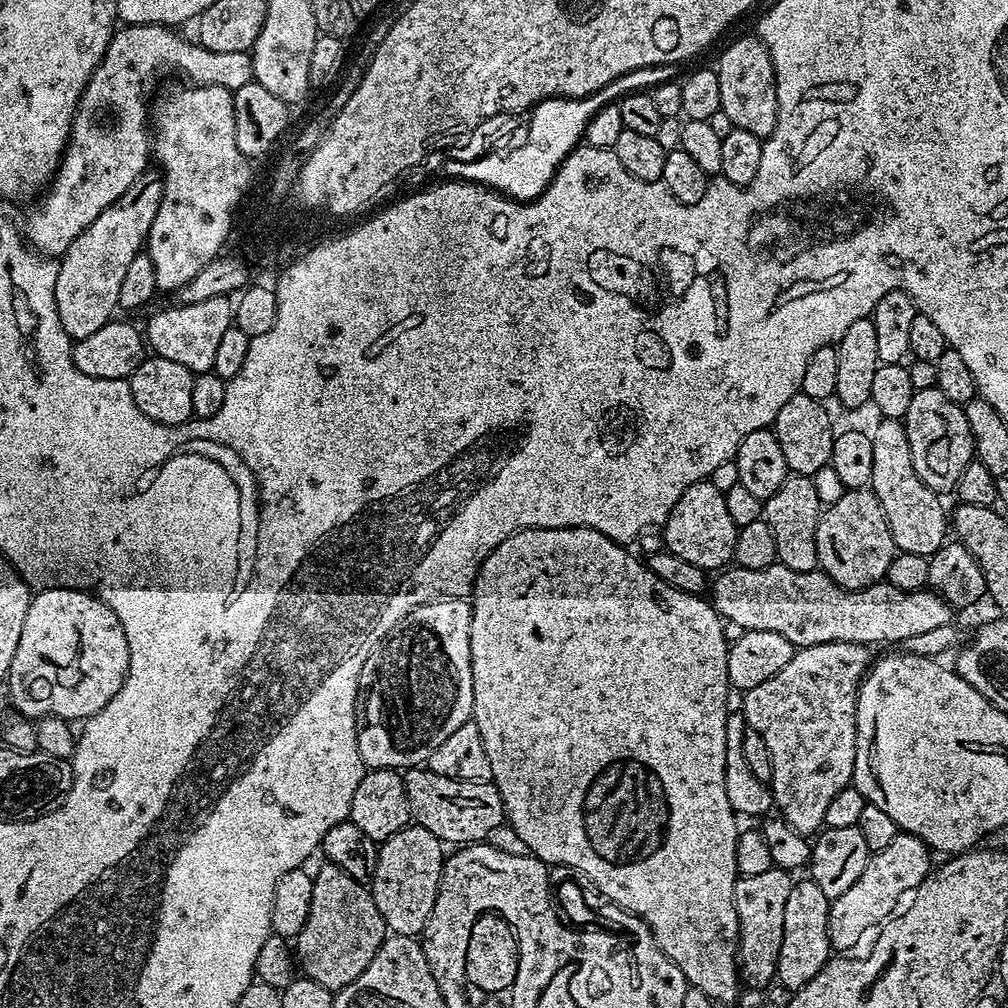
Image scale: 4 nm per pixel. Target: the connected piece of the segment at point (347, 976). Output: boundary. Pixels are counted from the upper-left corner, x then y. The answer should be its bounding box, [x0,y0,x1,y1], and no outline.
[294,862,386,994]

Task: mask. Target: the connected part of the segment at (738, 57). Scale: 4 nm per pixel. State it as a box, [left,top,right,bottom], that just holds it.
[715,36,778,138]

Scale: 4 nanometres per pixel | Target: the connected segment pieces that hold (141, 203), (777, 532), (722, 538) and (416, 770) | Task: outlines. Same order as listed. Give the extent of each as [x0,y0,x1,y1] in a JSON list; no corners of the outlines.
[[54,171,164,341],[763,475,822,572],[663,482,738,570],[403,766,506,846]]

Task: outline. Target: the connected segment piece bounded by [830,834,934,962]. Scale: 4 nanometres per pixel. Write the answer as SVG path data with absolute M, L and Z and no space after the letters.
M901 834L898 842L894 842L894 846L890 846L890 850L879 853L878 859L869 868L868 873L862 877L860 883L856 885L854 891L843 901L842 907L839 909L838 915L835 917L834 925L831 928L832 947L837 953L841 952L848 960L856 960L855 962L864 962L869 959L868 956L875 948L876 943L880 940L884 928L895 925L909 913L918 902L918 891L927 883L929 883L932 872L932 859L934 853L927 844L923 844L916 836Z

